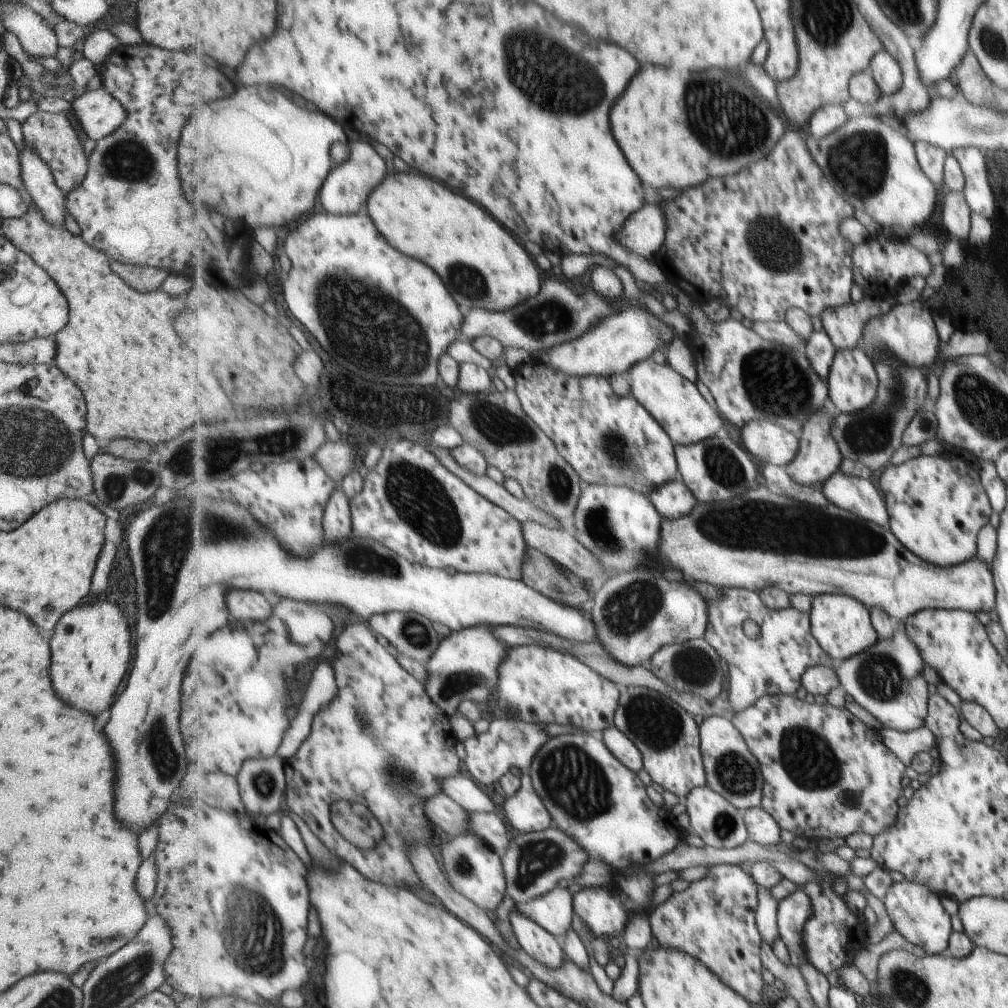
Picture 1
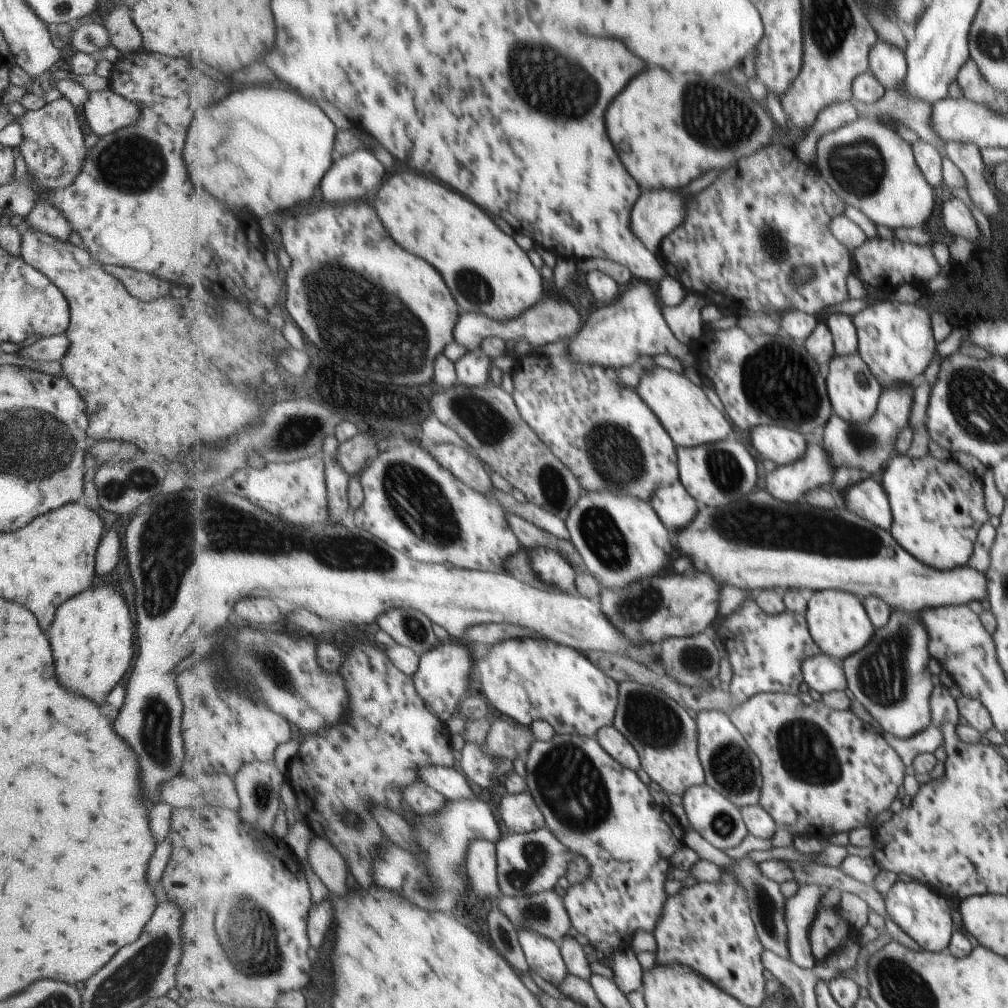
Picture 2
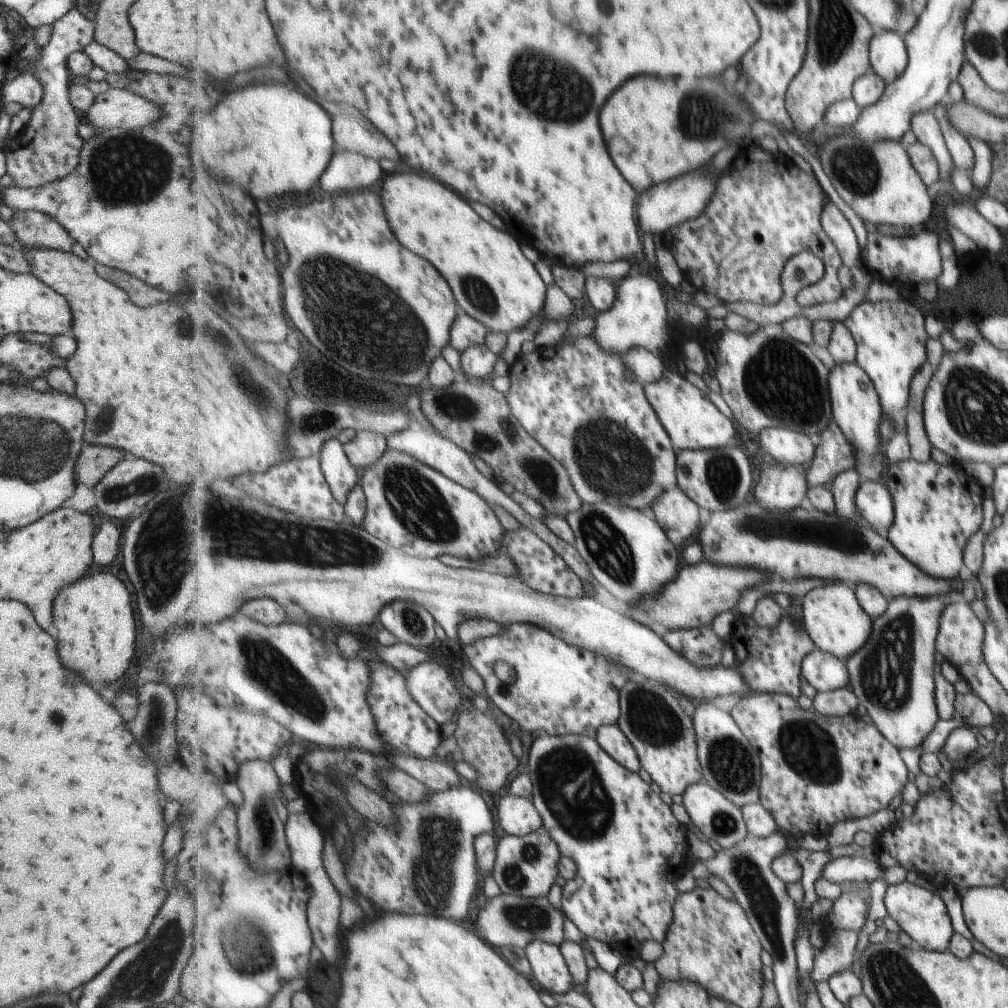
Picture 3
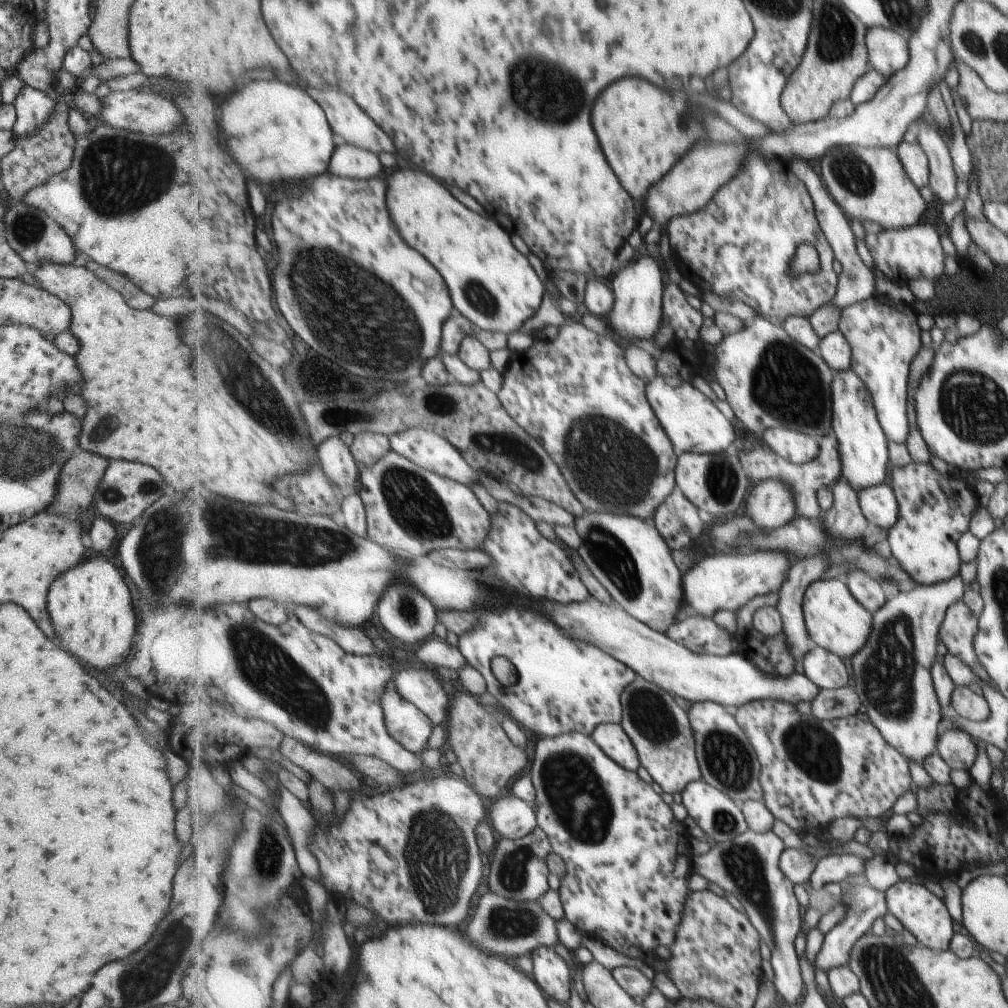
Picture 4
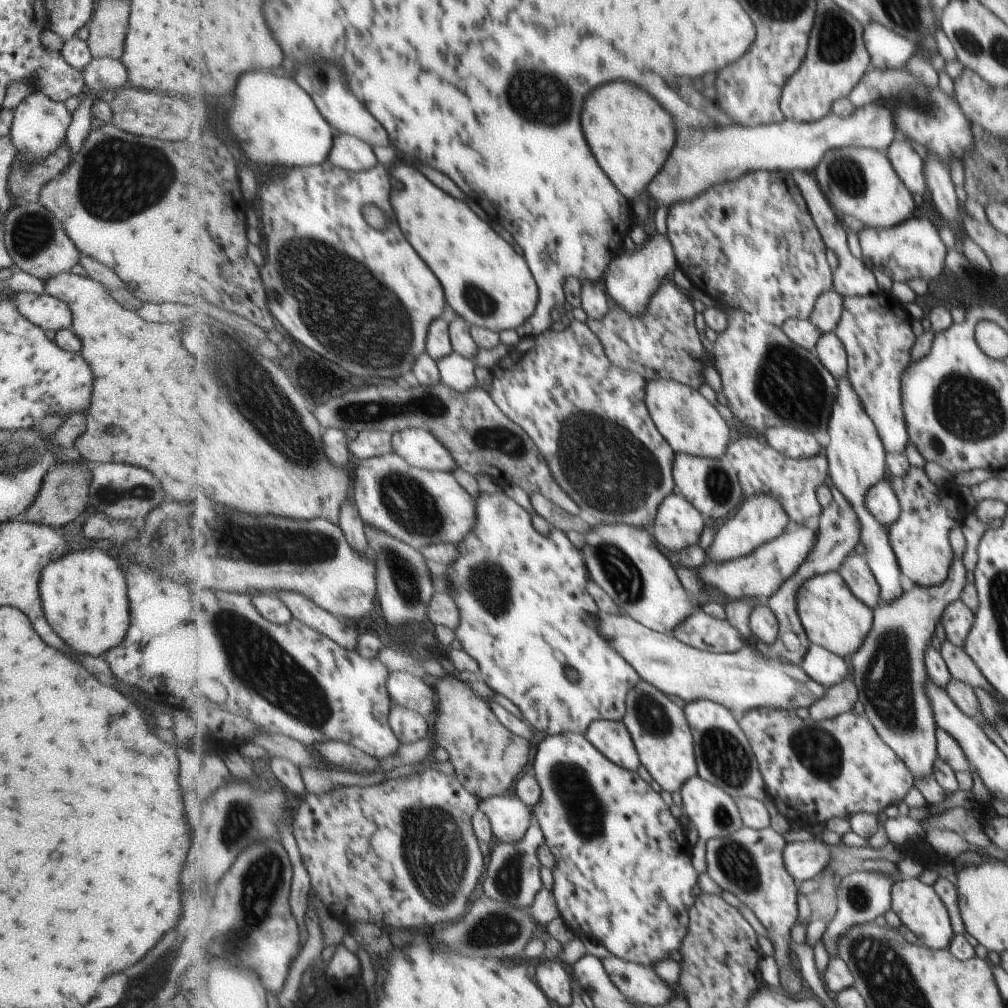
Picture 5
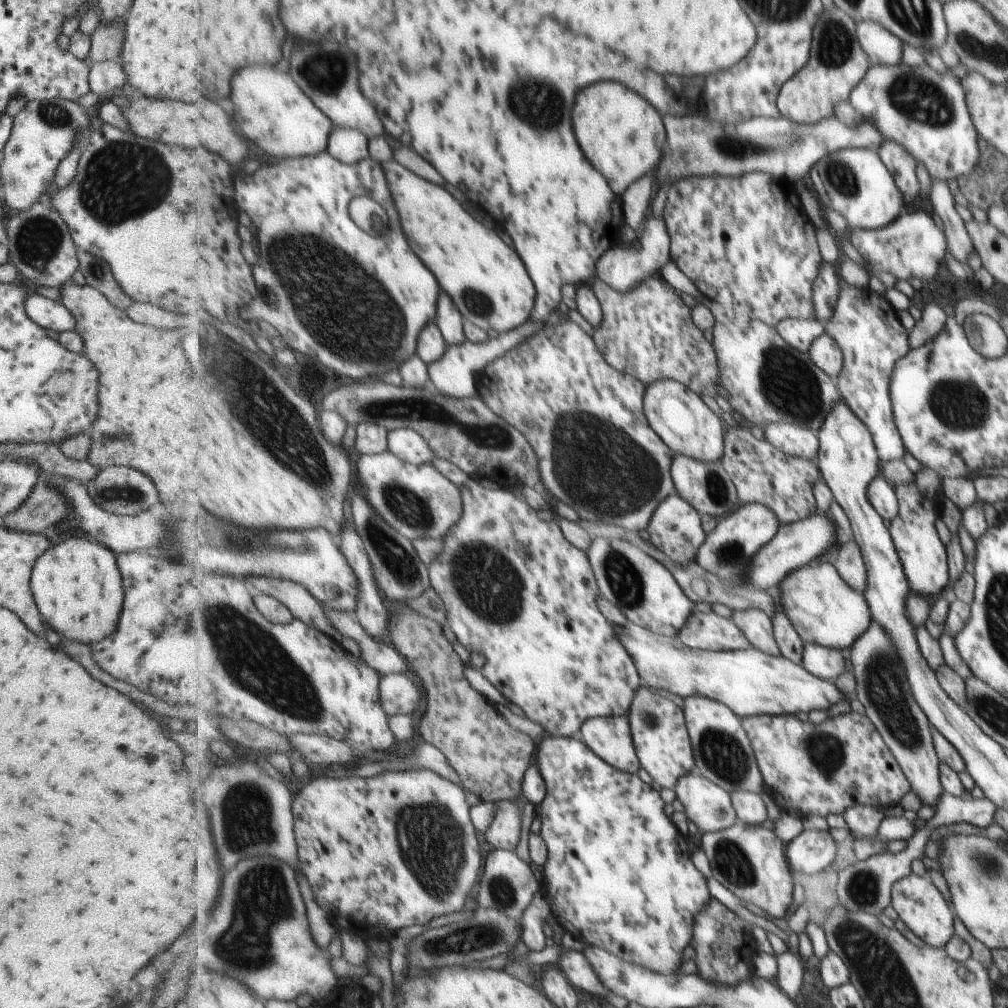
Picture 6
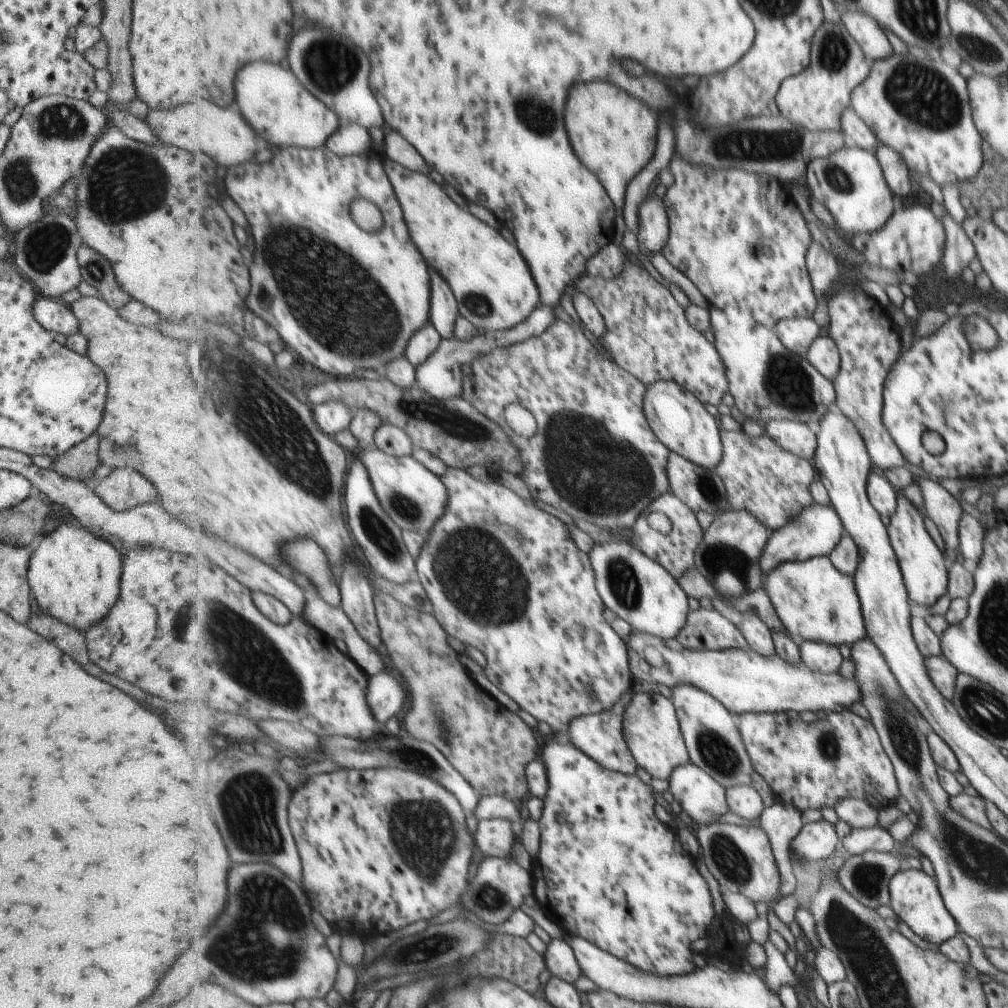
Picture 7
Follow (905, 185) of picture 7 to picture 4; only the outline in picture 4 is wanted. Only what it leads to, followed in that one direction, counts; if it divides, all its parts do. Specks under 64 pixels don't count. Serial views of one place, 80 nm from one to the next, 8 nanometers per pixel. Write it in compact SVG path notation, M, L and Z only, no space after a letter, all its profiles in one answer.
M901 141L895 148L901 164L914 185L926 188L928 184L928 160L918 143Z

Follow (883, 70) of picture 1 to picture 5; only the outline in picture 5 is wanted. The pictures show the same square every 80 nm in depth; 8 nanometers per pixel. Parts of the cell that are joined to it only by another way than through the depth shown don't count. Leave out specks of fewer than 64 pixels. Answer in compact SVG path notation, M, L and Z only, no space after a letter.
M873 21L863 26L863 41L872 65L878 69L905 68L915 50L912 42Z

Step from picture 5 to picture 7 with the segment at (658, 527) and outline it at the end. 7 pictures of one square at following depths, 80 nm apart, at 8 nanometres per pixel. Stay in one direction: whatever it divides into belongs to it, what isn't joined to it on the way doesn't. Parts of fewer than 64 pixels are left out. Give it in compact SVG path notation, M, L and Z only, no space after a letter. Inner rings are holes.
M669 492L661 495L650 507L639 517L637 524L632 529L635 547L642 550L648 557L661 563L676 579L683 574L692 572L696 566L697 549L704 542L703 528L697 520L697 514L692 507L687 506L675 493ZM655 512L663 513L672 524L671 532L667 535L656 532L649 524L649 516Z

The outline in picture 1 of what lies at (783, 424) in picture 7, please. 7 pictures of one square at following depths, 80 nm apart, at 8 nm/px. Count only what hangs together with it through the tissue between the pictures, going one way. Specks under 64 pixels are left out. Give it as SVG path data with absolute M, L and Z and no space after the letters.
M767 419L749 421L740 429L740 438L754 458L787 466L799 453L799 437Z

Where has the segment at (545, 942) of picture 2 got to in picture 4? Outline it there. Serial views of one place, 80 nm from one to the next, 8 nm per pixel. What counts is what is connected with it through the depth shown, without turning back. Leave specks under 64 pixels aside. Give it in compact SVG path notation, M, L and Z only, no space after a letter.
M548 946L533 949L531 958L532 973L545 994L566 1006L572 997L573 976L569 964L563 960L563 956L559 956L559 952L555 952L555 948Z

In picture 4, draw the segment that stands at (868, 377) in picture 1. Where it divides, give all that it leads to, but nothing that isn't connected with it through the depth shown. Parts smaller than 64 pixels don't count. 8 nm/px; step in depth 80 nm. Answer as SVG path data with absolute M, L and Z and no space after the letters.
M853 368L835 372L834 377L834 433L840 440L840 455L845 477L859 492L865 487L883 482L888 461L887 438L878 421L872 396Z

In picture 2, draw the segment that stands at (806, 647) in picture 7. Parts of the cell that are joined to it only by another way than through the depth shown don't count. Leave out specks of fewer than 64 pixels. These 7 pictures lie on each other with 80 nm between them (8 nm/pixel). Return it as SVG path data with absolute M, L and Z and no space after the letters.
M825 653L805 661L803 671L804 682L809 686L809 688L812 688L823 696L835 691L848 690L847 677L845 671L842 668L842 661L834 660Z

